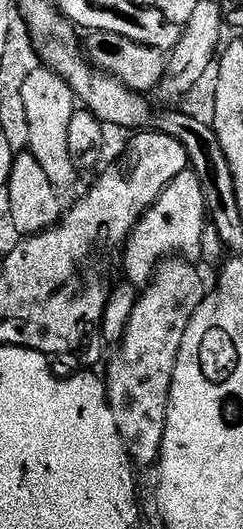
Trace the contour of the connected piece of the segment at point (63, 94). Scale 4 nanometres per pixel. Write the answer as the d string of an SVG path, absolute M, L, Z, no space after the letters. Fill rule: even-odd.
M40 68L27 76L22 88L22 102L26 108L27 124L30 125L28 149L43 164L43 172L53 181L54 186L64 188L79 174L73 165L73 157L67 148L67 128L71 128L71 116L79 109L73 89L53 70Z

